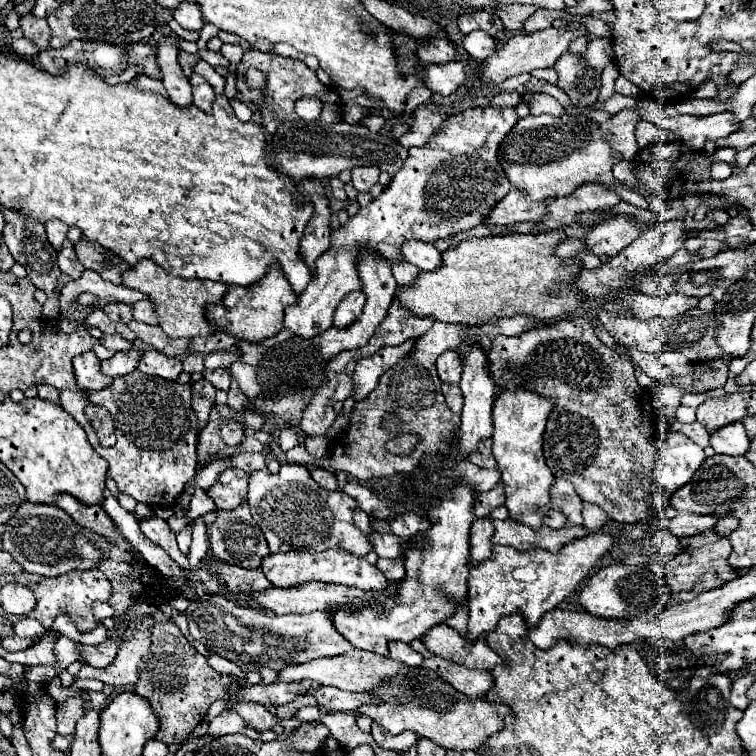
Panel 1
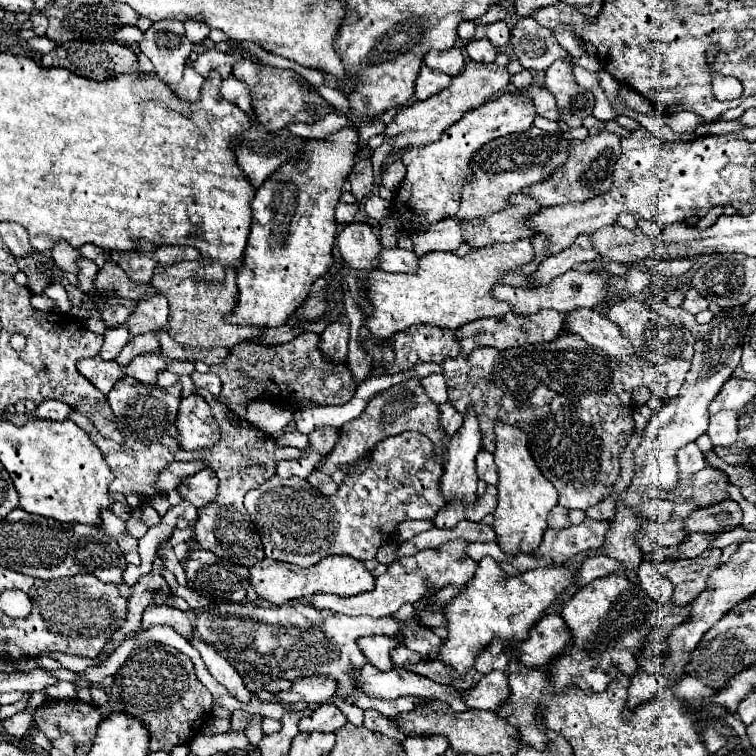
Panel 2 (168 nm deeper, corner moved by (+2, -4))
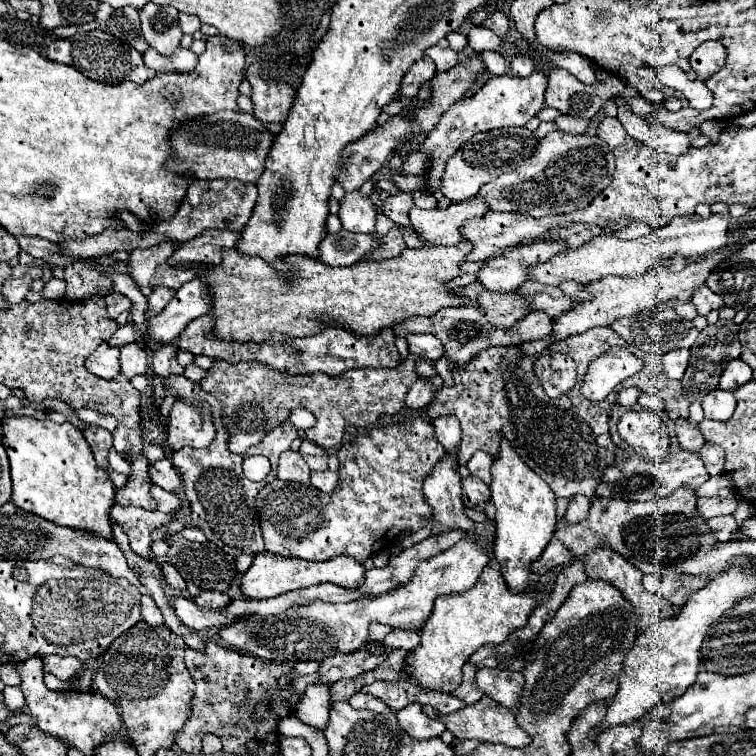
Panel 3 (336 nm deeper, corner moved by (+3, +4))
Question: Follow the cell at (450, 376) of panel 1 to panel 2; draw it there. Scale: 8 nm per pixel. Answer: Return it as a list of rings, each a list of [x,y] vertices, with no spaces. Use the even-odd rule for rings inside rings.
[[[430,374],[422,380],[422,386],[426,388],[426,394],[436,402],[436,404],[444,404],[448,400],[446,394],[446,378],[442,374]]]

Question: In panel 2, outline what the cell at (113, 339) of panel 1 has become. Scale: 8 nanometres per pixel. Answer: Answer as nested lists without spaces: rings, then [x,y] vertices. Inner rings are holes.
[[[124,326],[106,330],[106,334],[104,334],[104,344],[102,344],[102,350],[100,350],[100,358],[104,358],[104,360],[114,360],[114,358],[118,356],[118,352],[124,348],[124,344],[128,342],[128,338],[130,338],[130,332],[128,332],[128,328],[124,328]]]

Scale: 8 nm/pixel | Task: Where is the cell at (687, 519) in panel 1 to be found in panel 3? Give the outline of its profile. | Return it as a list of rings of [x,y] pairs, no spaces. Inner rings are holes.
[[[699,498],[699,514],[709,520],[713,516],[733,514],[737,508],[735,498]]]

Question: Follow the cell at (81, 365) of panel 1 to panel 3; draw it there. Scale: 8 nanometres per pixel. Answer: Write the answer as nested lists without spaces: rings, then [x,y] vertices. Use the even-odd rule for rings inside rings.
[[[103,342],[85,362],[85,368],[99,378],[115,378],[119,374],[119,350]]]

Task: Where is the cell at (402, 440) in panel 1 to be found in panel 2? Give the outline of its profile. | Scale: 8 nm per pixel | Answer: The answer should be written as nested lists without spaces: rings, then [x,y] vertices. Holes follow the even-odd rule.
[[[402,432],[398,436],[390,436],[378,442],[366,458],[348,468],[348,474],[338,488],[338,494],[334,496],[322,496],[322,492],[310,486],[308,480],[298,480],[298,476],[280,478],[278,474],[268,478],[258,488],[252,488],[246,494],[244,506],[262,536],[266,556],[298,566],[312,566],[332,554],[352,556],[360,562],[374,558],[380,544],[386,542],[394,532],[396,524],[404,520],[434,518],[436,512],[446,506],[446,500],[442,500],[442,492],[438,492],[438,476],[442,476],[442,466],[434,460],[432,450],[434,446],[424,434]]]

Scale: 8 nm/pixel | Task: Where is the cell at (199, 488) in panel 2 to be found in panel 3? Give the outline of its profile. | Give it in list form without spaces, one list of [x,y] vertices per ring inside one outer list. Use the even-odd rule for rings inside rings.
[[[167,458],[157,460],[153,466],[149,466],[149,478],[163,490],[169,490],[169,492],[181,490],[181,476]]]

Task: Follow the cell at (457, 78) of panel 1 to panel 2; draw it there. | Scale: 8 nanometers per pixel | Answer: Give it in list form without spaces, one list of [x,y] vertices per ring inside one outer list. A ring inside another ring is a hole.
[[[426,66],[420,68],[420,74],[416,78],[416,98],[418,100],[428,100],[430,96],[434,96],[436,92],[446,90],[446,86],[450,84],[452,76],[446,76],[444,72],[438,70],[430,70]]]

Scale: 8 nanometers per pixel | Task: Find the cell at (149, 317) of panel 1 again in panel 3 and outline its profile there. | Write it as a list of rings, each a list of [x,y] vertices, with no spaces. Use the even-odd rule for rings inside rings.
[[[165,286],[155,288],[155,290],[151,292],[151,296],[147,298],[147,300],[149,300],[149,310],[147,310],[147,314],[149,314],[149,316],[157,316],[157,312],[161,312],[173,296],[175,296],[175,292],[171,292],[171,288],[165,288]]]

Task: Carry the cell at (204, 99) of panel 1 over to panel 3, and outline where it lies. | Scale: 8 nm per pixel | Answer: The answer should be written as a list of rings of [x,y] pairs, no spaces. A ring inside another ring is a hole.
[[[149,46],[143,58],[145,64],[155,72],[191,72],[193,66],[197,64],[197,54],[185,48],[179,48],[173,56],[161,56],[155,48]]]

